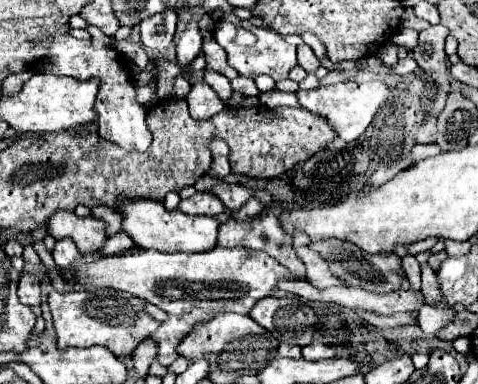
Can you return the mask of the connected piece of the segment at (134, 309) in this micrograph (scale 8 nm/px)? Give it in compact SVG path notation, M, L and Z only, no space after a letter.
M116 289L100 291L52 291L48 297L58 347L108 347L116 357L132 353L146 335L158 329L158 321L146 315L146 301Z

